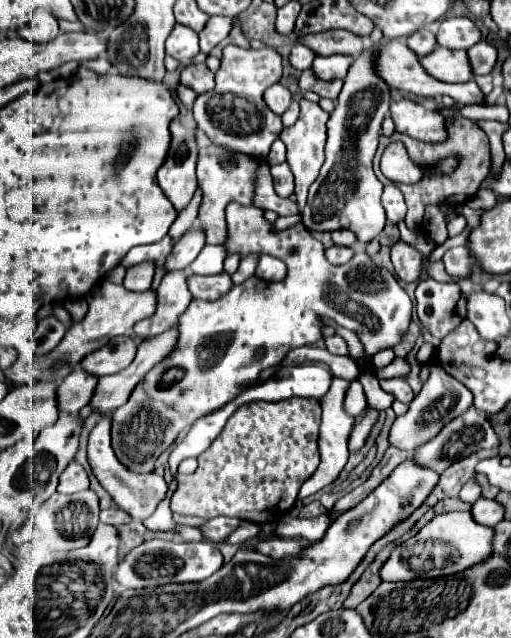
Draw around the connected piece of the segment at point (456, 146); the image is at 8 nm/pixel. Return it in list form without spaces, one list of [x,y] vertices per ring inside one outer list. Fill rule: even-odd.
[[[458,115],[454,121],[450,121],[446,125],[446,133],[448,137],[440,143],[420,143],[420,141],[414,141],[410,139],[408,135],[402,135],[402,133],[392,133],[390,137],[380,137],[380,149],[374,157],[374,171],[378,175],[378,179],[388,185],[388,179],[384,175],[380,175],[380,169],[378,169],[378,163],[380,163],[380,155],[384,151],[384,147],[390,143],[390,141],[396,141],[400,139],[402,143],[406,143],[406,149],[410,153],[410,159],[420,165],[424,169],[424,179],[420,179],[418,183],[414,185],[398,185],[402,191],[404,191],[404,197],[406,197],[406,205],[408,205],[408,213],[406,213],[406,225],[408,229],[412,229],[414,233],[422,233],[422,221],[424,221],[424,211],[428,205],[454,205],[454,207],[460,207],[464,205],[472,195],[476,195],[476,191],[480,189],[482,181],[486,179],[488,171],[490,171],[490,141],[488,141],[488,135],[470,119]],[[442,157],[458,157],[458,165],[452,173],[444,175],[436,169],[438,161]]]

